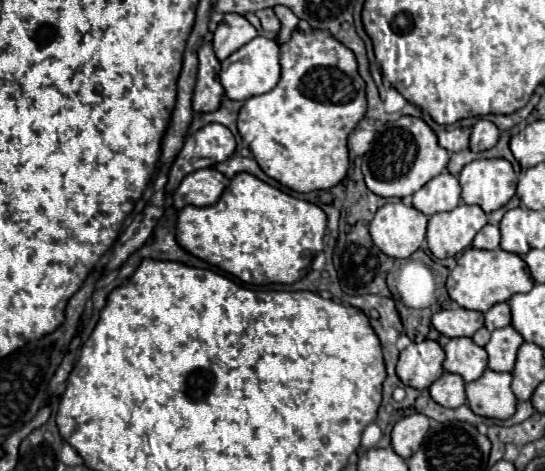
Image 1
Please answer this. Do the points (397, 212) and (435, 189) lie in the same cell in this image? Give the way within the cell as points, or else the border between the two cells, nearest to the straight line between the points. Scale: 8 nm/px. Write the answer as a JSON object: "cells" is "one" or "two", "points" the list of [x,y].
{"cells":"two","points":[[408,202],[412,204],[412,206],[415,207],[417,211],[421,211],[421,213],[423,213],[423,215],[426,215],[428,218]]}

